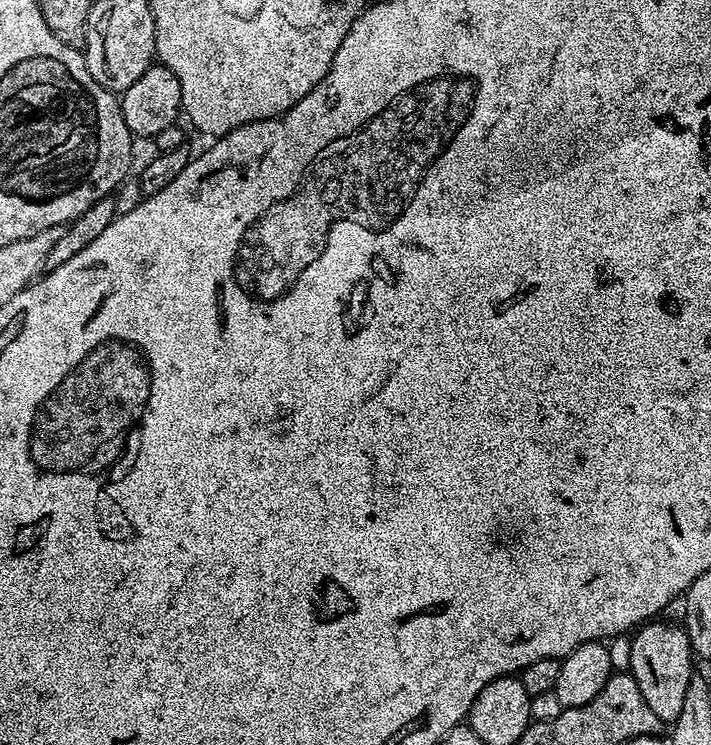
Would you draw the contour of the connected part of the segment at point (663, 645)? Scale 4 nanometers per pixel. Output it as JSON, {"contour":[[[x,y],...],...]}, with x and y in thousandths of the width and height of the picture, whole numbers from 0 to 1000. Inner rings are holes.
{"contour":[[[907,835],[893,844],[887,862],[883,902],[892,915],[897,915],[903,937],[909,937],[914,953],[925,958],[930,969],[951,968],[954,958],[959,958],[959,941],[965,937],[968,917],[976,906],[976,877],[968,850],[951,835]]]}

